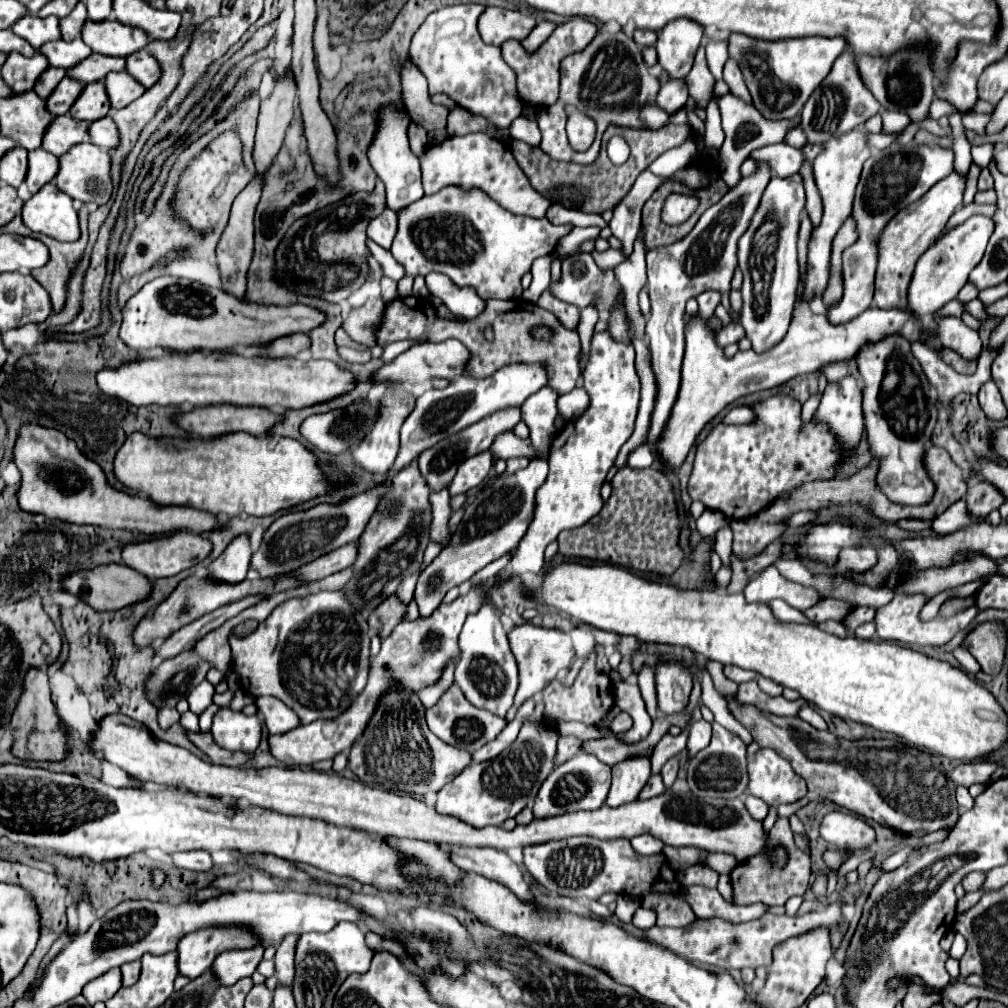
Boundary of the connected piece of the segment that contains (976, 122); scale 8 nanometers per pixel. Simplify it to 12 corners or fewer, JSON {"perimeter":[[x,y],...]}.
{"perimeter":[[967,114],[963,116],[965,128],[977,134],[985,134],[991,114]]}

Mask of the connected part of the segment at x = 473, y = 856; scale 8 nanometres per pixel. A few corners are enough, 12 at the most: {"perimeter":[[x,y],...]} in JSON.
{"perimeter":[[442,846],[456,866],[536,902],[522,868],[492,848]]}

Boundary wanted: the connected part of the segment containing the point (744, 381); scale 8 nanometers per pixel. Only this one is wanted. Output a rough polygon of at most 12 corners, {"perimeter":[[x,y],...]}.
{"perimeter":[[688,300],[680,400],[658,442],[680,468],[726,404],[776,388],[910,314],[868,308],[840,326],[796,302],[780,344],[724,358]]}

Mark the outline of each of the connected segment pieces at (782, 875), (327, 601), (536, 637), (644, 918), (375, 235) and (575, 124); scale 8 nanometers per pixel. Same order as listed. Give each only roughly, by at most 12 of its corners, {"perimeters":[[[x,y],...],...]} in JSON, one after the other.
{"perimeters":[[[786,818],[770,830],[790,868],[764,856],[730,872],[734,904],[784,906],[810,886],[810,856],[796,848]],[[344,592],[290,598],[232,636],[240,688],[300,724],[344,714],[370,670]],[[532,622],[508,634],[520,686],[509,723],[574,658],[558,628]],[[638,906],[632,924],[652,928],[656,914],[652,908]],[[386,206],[370,220],[368,236],[388,250],[396,212]],[[572,120],[568,138],[576,150],[586,150],[596,126],[588,120]]]}

